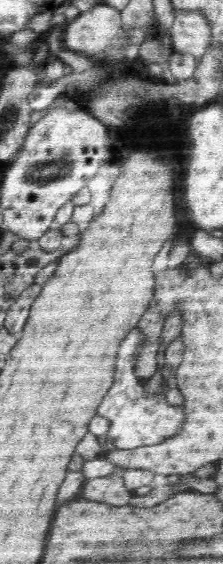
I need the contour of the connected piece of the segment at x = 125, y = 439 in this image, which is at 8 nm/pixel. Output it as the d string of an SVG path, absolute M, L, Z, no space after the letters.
M137 328L131 334L127 334L127 338L121 342L119 354L117 354L115 382L97 410L99 416L109 421L110 427L106 432L106 438L113 440L113 446L118 450L134 450L160 444L171 436L175 436L181 430L186 418L183 414L183 406L170 406L165 396L158 392L147 394L144 388L147 381L140 380L135 375L135 362L143 342L145 342L143 332Z

